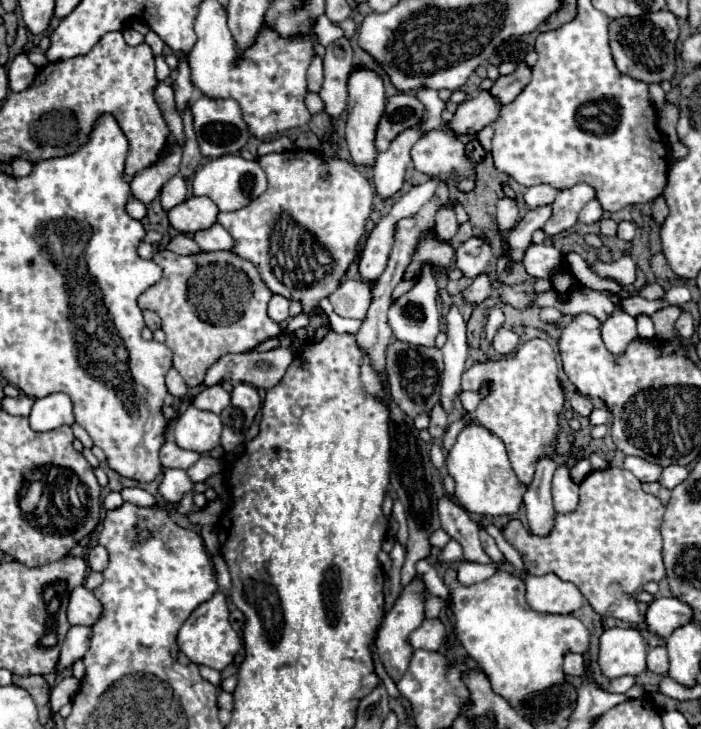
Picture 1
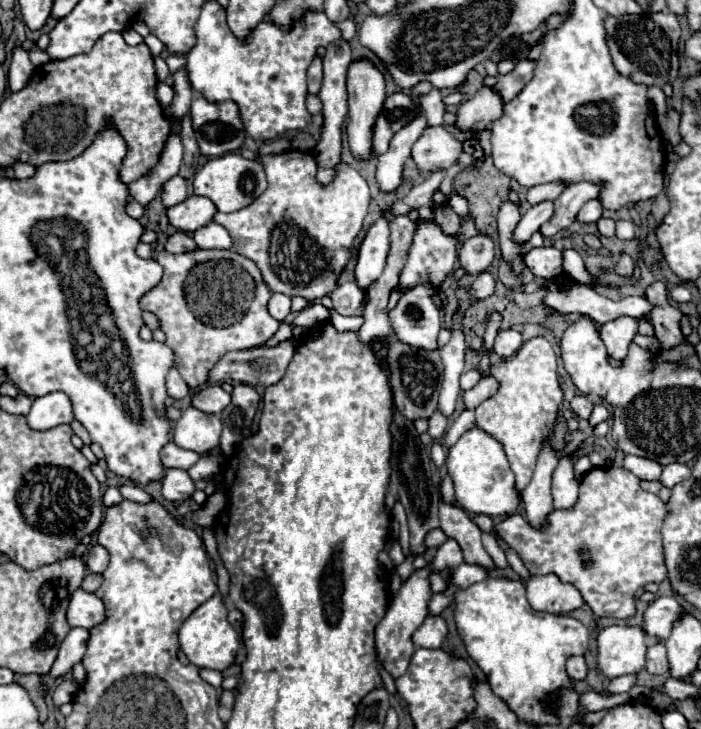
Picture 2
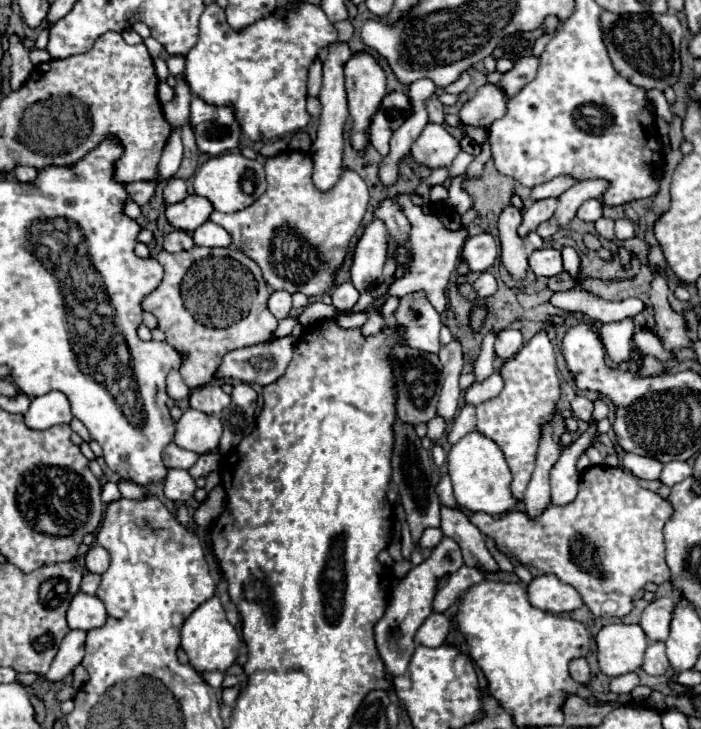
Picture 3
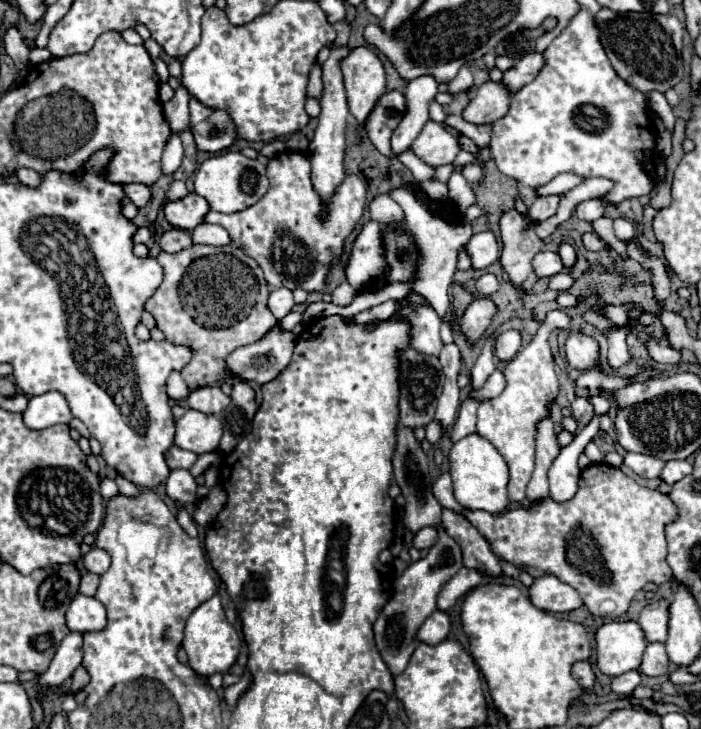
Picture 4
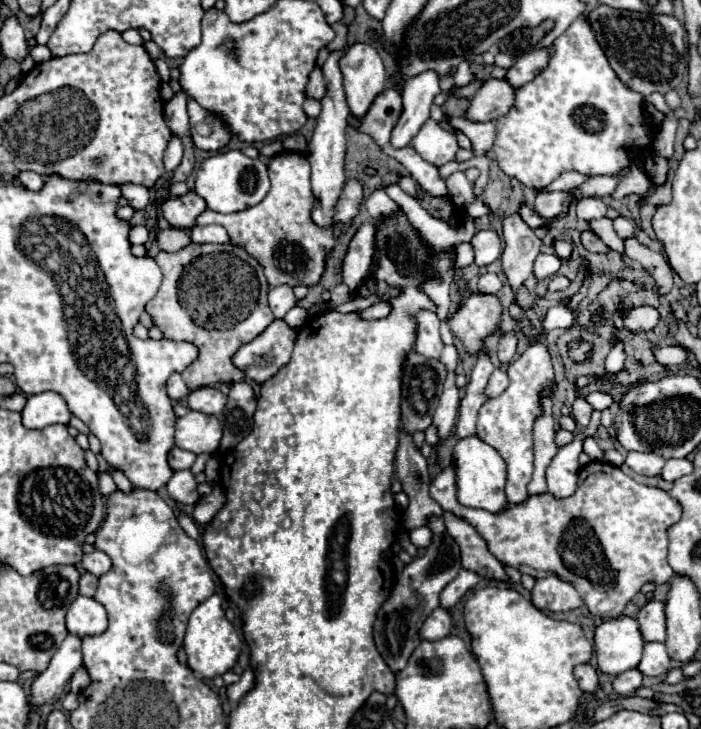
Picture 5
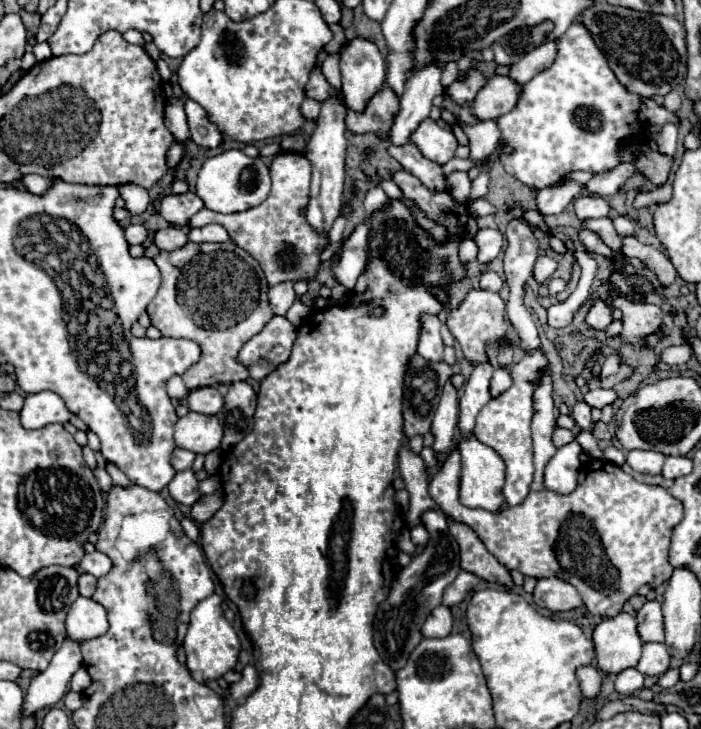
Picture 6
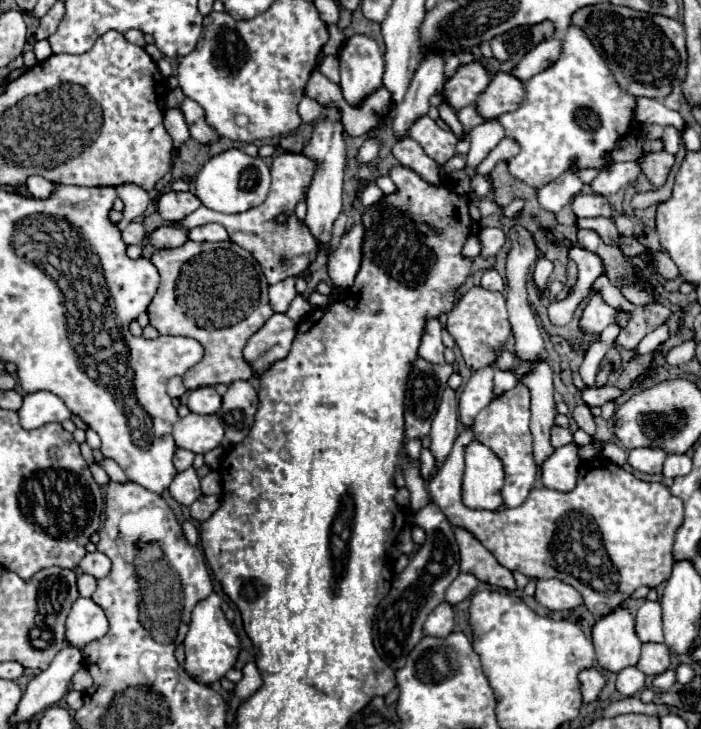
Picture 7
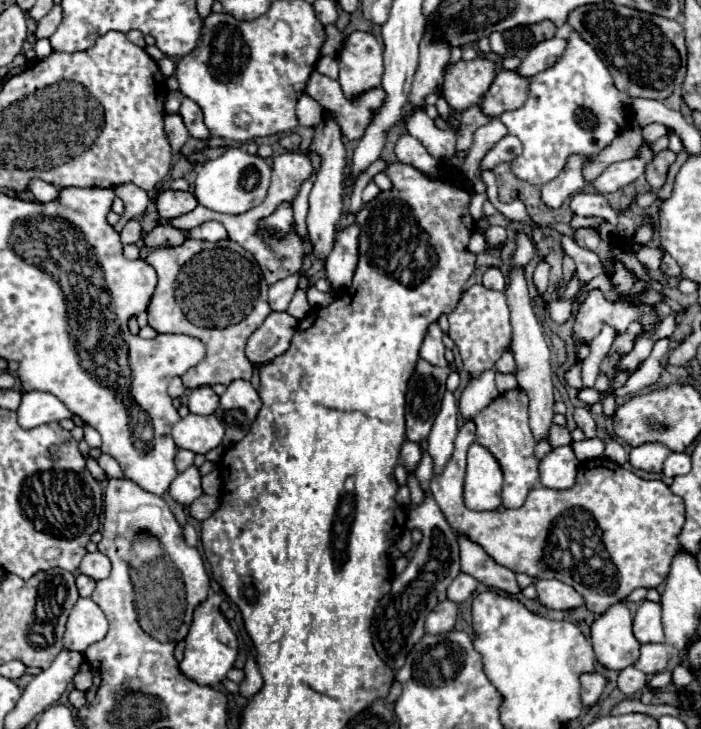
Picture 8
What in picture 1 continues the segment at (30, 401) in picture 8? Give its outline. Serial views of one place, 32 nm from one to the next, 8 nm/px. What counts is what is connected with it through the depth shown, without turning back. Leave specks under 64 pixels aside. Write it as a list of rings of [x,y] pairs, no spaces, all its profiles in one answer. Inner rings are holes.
[[[50,394],[38,398],[32,406],[28,420],[32,430],[36,432],[50,432],[60,426],[72,426],[74,424],[72,400],[66,394]]]

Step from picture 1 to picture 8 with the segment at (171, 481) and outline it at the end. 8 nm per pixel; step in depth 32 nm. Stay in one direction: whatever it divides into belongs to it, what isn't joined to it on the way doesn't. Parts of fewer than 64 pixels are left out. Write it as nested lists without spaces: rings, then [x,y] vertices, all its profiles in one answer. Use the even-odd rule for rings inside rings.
[[[196,466],[184,470],[182,474],[178,474],[174,478],[174,482],[170,484],[170,496],[176,502],[184,504],[184,506],[190,506],[198,496],[202,496],[200,474],[198,474],[198,468]]]

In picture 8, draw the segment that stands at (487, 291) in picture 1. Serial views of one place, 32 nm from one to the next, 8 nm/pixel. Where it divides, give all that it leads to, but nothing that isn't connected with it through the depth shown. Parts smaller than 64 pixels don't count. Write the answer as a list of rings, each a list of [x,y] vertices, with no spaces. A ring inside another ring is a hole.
[[[488,268],[484,272],[484,278],[482,278],[482,284],[490,290],[504,290],[506,288],[506,278],[502,276],[502,272],[498,268]]]

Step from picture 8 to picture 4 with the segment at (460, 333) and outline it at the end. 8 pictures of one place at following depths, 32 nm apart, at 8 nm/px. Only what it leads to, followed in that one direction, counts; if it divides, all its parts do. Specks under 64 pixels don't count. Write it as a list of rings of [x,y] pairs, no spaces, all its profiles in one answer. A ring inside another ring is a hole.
[[[474,298],[472,304],[466,308],[462,320],[456,324],[456,328],[462,330],[470,342],[474,342],[488,330],[494,312],[496,312],[496,306],[492,300]]]

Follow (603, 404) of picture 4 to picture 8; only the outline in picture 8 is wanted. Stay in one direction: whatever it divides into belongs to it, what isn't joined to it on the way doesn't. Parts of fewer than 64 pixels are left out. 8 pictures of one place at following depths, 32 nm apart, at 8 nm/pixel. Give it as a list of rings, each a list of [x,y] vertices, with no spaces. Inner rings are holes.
[[[582,388],[580,390],[580,394],[578,394],[578,398],[586,404],[586,406],[592,406],[592,404],[596,404],[596,402],[604,402],[604,398],[608,396],[608,394],[614,394],[618,388],[608,388],[608,390],[604,390],[604,392],[598,392],[598,390],[594,390],[594,388]]]

